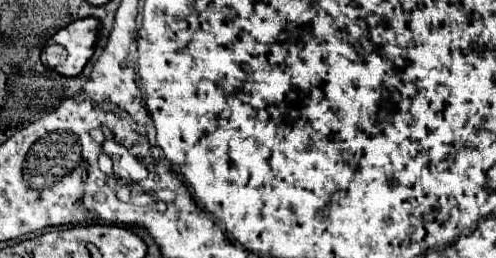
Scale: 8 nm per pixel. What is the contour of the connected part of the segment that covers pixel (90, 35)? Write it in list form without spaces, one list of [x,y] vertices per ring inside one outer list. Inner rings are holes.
[[[84,18],[68,24],[66,28],[58,30],[48,44],[62,44],[64,50],[68,52],[64,64],[56,66],[54,70],[60,72],[62,76],[78,76],[90,56],[94,54],[96,46],[96,36],[98,36],[98,20],[96,18]]]

